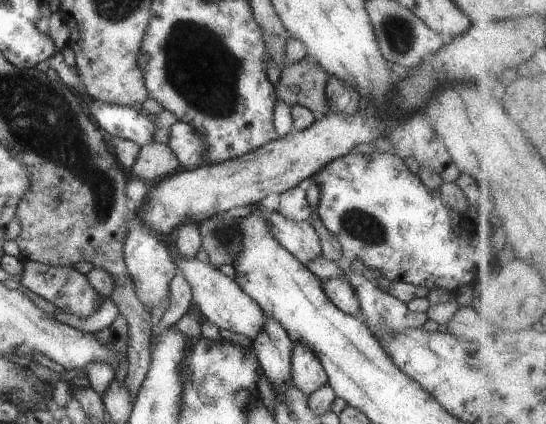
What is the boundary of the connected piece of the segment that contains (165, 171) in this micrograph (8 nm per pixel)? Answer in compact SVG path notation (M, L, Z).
M152 140L140 147L136 162L127 172L132 177L154 184L174 174L180 165L177 154L168 145Z

